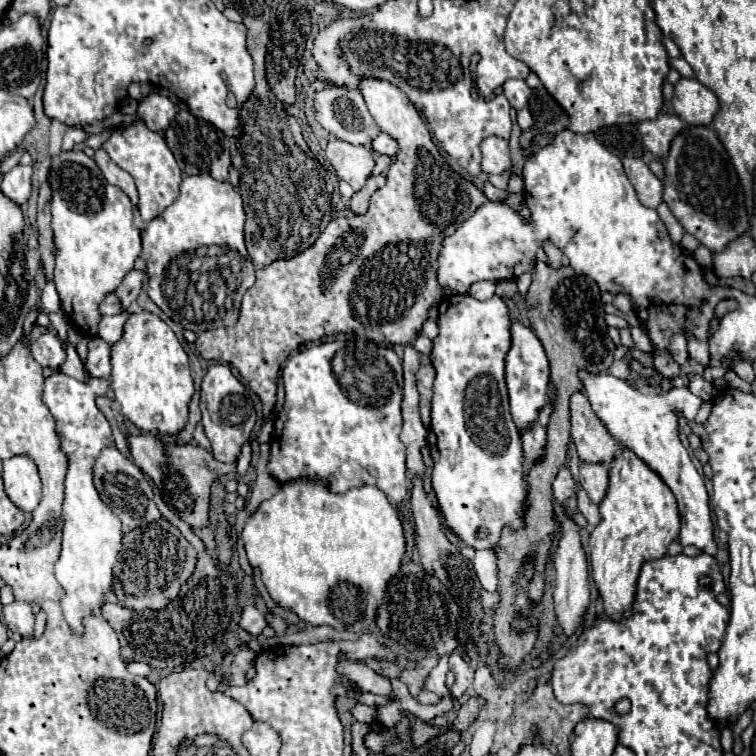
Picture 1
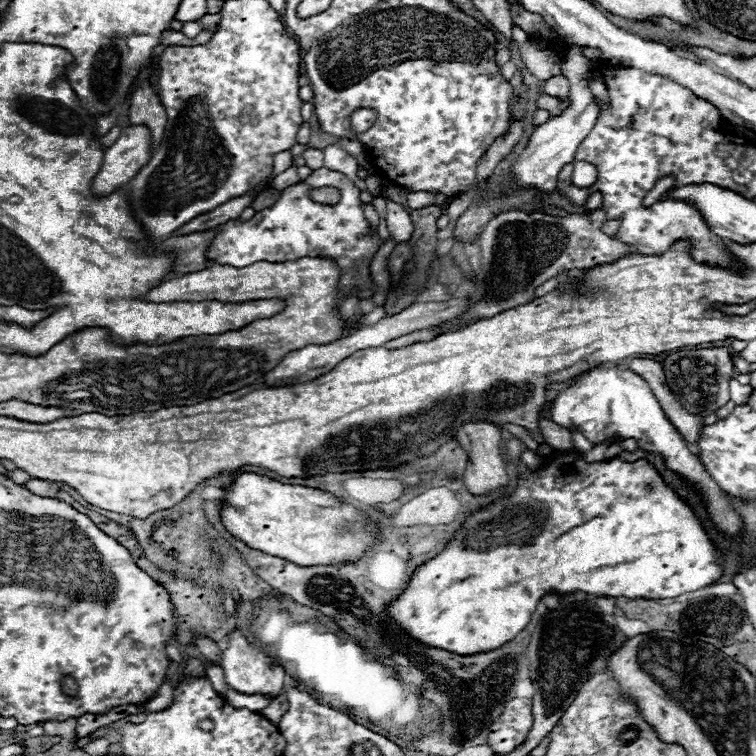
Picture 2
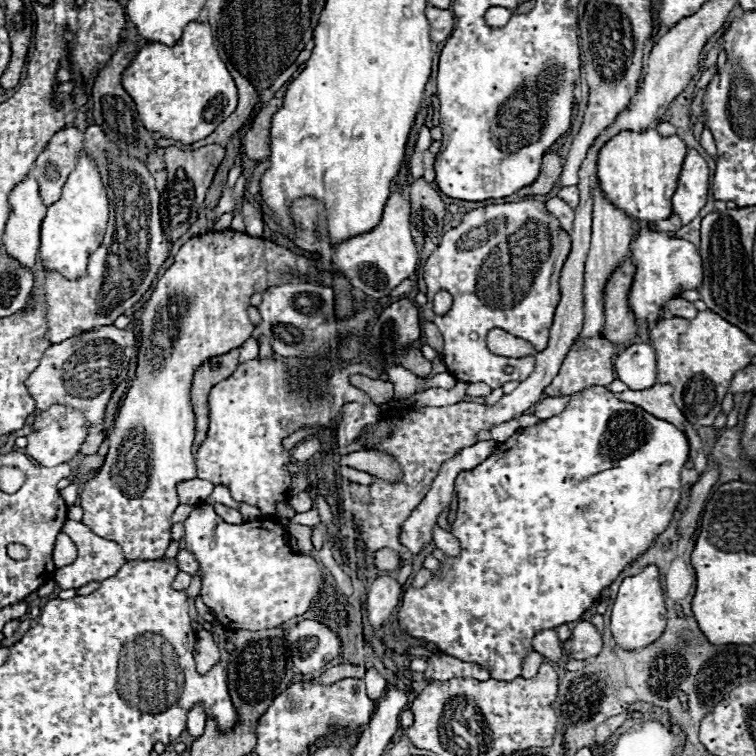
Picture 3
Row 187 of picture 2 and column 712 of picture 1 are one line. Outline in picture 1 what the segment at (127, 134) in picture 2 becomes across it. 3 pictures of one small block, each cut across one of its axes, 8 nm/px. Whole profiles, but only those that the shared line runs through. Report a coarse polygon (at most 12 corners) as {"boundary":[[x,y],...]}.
{"boundary":[[680,78],[672,106],[690,126],[710,126],[720,110],[716,94]]}

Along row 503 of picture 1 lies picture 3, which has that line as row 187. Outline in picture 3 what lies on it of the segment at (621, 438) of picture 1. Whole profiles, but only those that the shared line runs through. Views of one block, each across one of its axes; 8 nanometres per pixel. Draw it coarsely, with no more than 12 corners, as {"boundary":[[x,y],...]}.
{"boundary":[[688,150],[672,214],[692,222],[706,206],[706,160]]}

